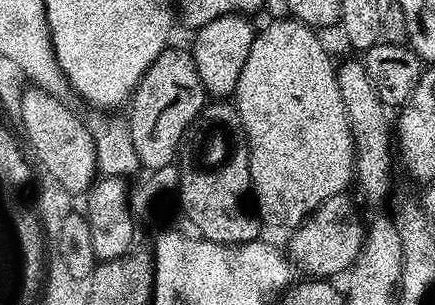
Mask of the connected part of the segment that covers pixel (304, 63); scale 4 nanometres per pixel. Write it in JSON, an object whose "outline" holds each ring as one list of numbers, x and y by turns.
{"outline":[[288,18,285,20,271,20,262,29,256,31,255,41,249,50,249,58,245,58,245,67,241,70,241,78,237,78,237,86,233,93,233,103,239,111,239,122,241,132,244,132,245,143,249,152,249,174,251,175,250,195,255,196,255,208,259,211,259,216,267,224,279,228,282,224,298,226,310,217,316,208,320,208,325,202,325,198,342,196,352,187,355,175,355,147,351,137,351,127,347,117,347,107,345,102,341,102,341,90,337,86,335,77,336,61,331,61,329,53,323,49,323,44,318,40,316,29,310,28,308,24,303,24,297,19]]}

